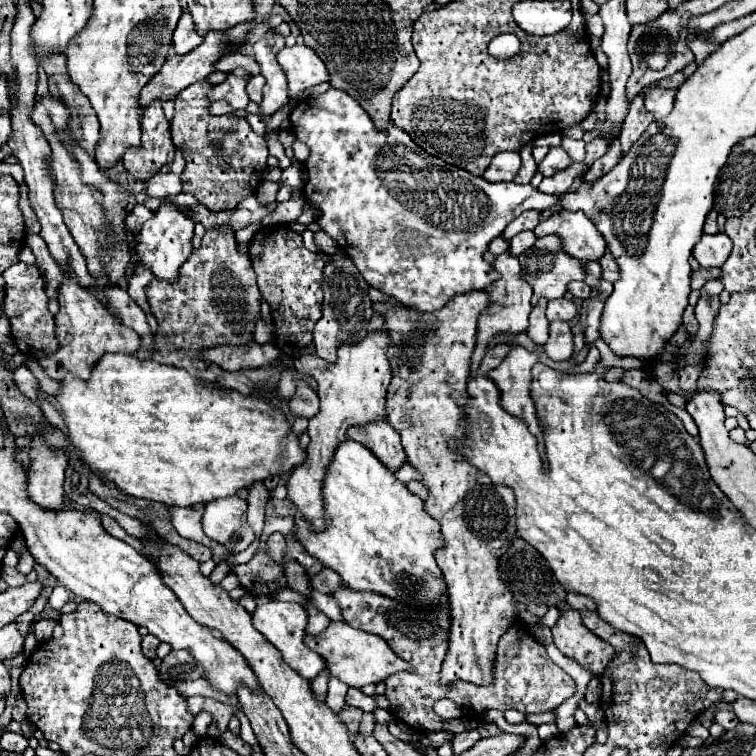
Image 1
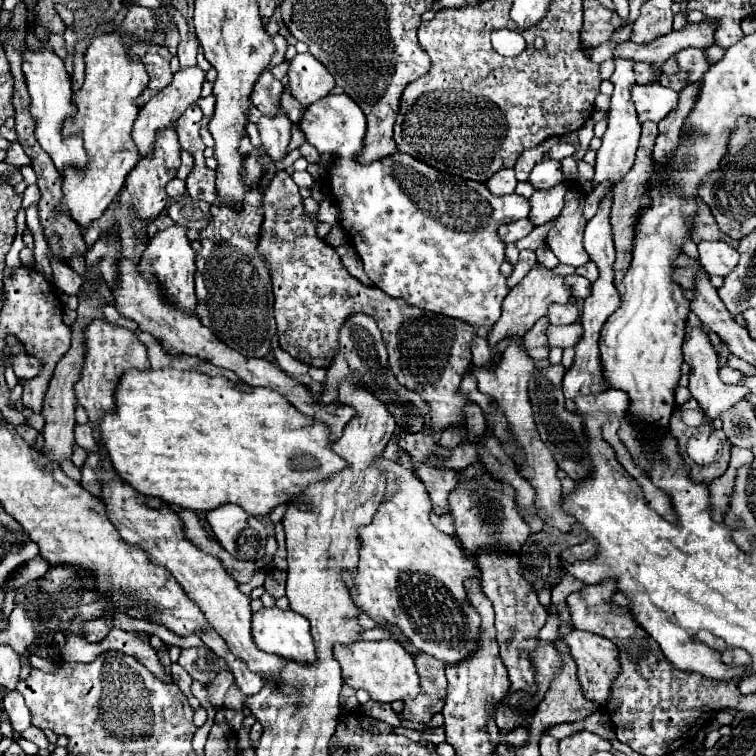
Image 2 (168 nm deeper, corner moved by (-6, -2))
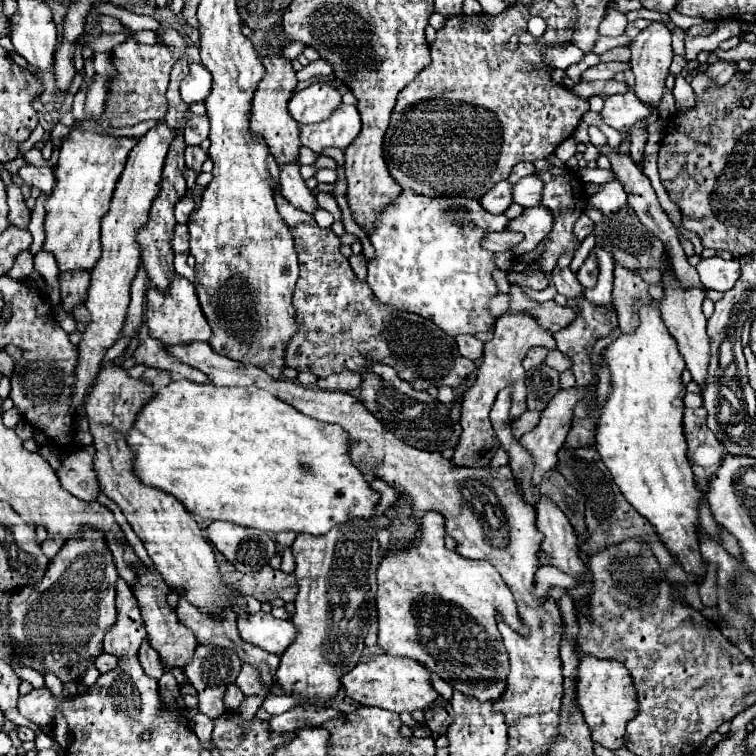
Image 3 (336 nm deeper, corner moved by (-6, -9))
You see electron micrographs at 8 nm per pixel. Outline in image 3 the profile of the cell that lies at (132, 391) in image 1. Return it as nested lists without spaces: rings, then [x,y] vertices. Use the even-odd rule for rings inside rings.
[[[172,381],[168,383],[162,391],[154,393],[152,399],[140,409],[138,419],[134,421],[132,429],[126,435],[126,443],[132,445],[132,453],[134,453],[134,475],[148,487],[156,487],[172,497],[176,497],[178,501],[184,503],[186,511],[194,517],[200,519],[222,519],[222,521],[230,521],[230,523],[238,523],[238,525],[246,525],[246,527],[256,527],[260,531],[266,533],[280,533],[280,531],[294,531],[294,533],[312,533],[312,535],[324,535],[328,533],[334,525],[348,521],[348,517],[364,517],[370,519],[374,515],[374,507],[380,499],[380,495],[368,485],[368,481],[364,479],[364,475],[360,473],[360,469],[350,461],[348,457],[348,435],[342,435],[342,429],[338,425],[332,423],[320,423],[316,419],[304,417],[300,411],[292,409],[290,405],[286,405],[284,401],[280,401],[278,397],[274,397],[272,393],[258,389],[258,387],[216,387],[212,383],[200,385],[200,383],[192,383],[192,381]]]

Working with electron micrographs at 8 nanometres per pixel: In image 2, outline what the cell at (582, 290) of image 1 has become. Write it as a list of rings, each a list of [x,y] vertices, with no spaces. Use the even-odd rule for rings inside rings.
[[[572,274],[572,276],[566,276],[564,282],[568,282],[568,288],[570,288],[570,294],[574,298],[586,298],[590,294],[590,282],[578,274]]]

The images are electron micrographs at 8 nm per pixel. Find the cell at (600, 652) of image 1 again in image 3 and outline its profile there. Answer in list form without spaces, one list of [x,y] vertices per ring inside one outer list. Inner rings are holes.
[[[582,653],[578,663],[578,687],[580,709],[584,713],[586,725],[592,731],[592,739],[606,749],[622,747],[622,735],[626,723],[636,715],[636,699],[632,691],[632,681],[628,669],[616,659],[598,659],[594,655]]]

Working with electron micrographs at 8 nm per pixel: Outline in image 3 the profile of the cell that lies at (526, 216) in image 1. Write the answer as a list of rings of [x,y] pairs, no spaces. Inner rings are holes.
[[[504,229],[498,233],[486,233],[482,245],[484,245],[484,249],[488,249],[492,253],[500,253],[500,251],[514,249],[520,243],[520,239],[524,239],[522,233],[514,233],[514,231]]]

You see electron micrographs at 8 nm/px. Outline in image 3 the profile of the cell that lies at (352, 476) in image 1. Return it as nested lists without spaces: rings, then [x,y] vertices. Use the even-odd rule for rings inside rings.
[[[424,511],[416,515],[418,537],[410,543],[410,547],[392,547],[388,553],[380,557],[378,565],[378,595],[376,595],[376,611],[378,611],[378,645],[390,653],[400,657],[410,657],[420,661],[428,671],[434,671],[454,689],[462,693],[474,693],[482,701],[498,699],[504,693],[504,677],[508,675],[508,655],[502,645],[502,637],[496,629],[494,613],[498,611],[508,625],[520,629],[524,633],[524,625],[520,625],[520,617],[516,617],[516,603],[502,581],[500,573],[486,561],[468,561],[458,553],[446,549],[444,545],[444,517],[436,511]]]

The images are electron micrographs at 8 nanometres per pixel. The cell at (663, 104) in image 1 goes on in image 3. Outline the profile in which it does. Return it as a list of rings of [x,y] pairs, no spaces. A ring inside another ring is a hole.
[[[634,91],[608,97],[604,101],[604,109],[600,113],[604,117],[604,123],[608,123],[610,127],[614,127],[620,133],[624,133],[624,129],[630,129],[634,123],[652,125],[660,115],[656,105],[640,101]]]

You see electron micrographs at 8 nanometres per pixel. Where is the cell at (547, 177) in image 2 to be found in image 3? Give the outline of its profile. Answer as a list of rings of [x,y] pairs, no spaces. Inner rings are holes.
[[[534,173],[530,177],[520,179],[514,185],[514,201],[522,207],[534,207],[542,201],[542,191],[544,191],[544,181]]]

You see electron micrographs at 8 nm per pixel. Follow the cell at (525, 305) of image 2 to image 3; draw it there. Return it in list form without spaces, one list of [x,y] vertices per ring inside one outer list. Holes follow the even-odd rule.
[[[520,311],[520,313],[504,313],[498,317],[496,321],[496,329],[494,329],[494,337],[492,341],[488,341],[484,345],[484,363],[478,369],[476,381],[472,383],[472,387],[466,389],[464,399],[462,399],[462,435],[458,439],[456,445],[456,453],[452,457],[452,463],[456,465],[464,465],[464,467],[484,467],[488,461],[466,461],[466,459],[490,459],[496,449],[500,447],[500,443],[496,441],[496,435],[492,431],[490,425],[490,409],[492,403],[496,399],[496,393],[508,385],[512,385],[512,419],[518,419],[524,411],[526,411],[526,401],[524,401],[524,367],[522,367],[522,359],[526,355],[526,351],[532,345],[542,345],[546,349],[556,349],[556,343],[552,333],[544,327],[540,327],[540,323],[536,321],[534,315],[530,315],[528,311]]]

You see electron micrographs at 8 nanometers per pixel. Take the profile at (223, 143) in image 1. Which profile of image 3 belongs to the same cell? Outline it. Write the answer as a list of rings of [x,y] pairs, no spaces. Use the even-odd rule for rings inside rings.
[[[188,145],[186,151],[184,151],[184,157],[186,157],[186,167],[188,167],[188,169],[194,169],[196,173],[202,173],[202,163],[206,161],[208,155],[206,155],[200,147]]]

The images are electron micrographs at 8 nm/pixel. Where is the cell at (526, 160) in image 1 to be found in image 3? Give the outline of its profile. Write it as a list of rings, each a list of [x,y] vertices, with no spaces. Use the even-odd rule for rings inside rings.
[[[522,161],[522,163],[514,165],[514,169],[512,169],[512,173],[510,173],[508,181],[510,181],[512,185],[516,185],[516,183],[518,183],[522,177],[528,177],[528,175],[532,175],[532,173],[536,173],[536,167],[534,167],[534,163]]]

